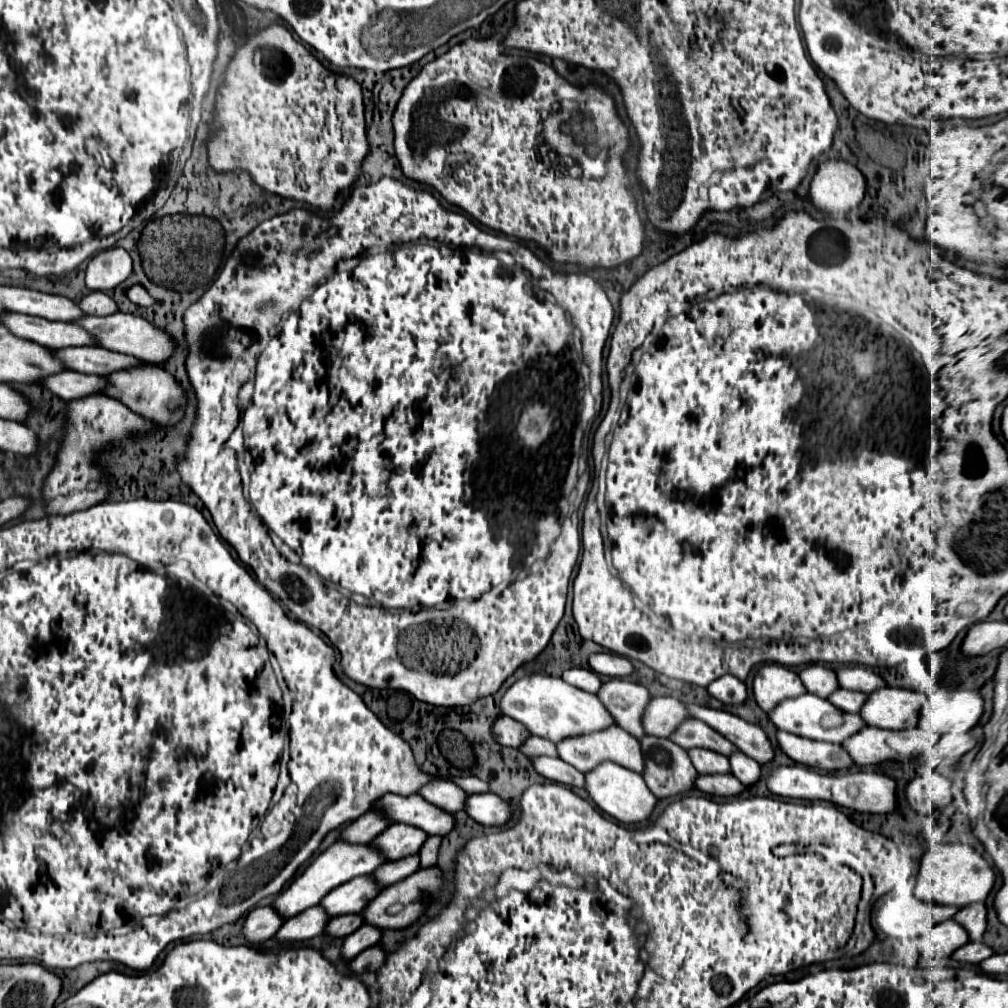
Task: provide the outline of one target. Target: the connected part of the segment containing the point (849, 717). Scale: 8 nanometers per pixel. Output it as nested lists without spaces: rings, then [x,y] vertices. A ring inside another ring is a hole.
[[[809,692],[803,696],[797,696],[797,698],[783,700],[773,712],[769,712],[769,718],[779,730],[785,730],[785,732],[791,732],[791,734],[797,734],[803,738],[811,738],[811,740],[833,742],[833,744],[841,744],[843,740],[847,740],[849,736],[857,734],[861,728],[867,726],[859,714],[841,712],[833,704],[829,704],[829,700],[823,700]]]

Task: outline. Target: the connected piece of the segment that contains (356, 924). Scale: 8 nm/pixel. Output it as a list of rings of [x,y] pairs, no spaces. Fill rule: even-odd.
[[[361,914],[335,916],[335,918],[331,918],[331,924],[325,928],[325,932],[327,932],[329,936],[339,936],[339,938],[343,938],[343,936],[353,934],[357,928],[361,928],[363,922],[365,922],[365,920],[363,920]]]

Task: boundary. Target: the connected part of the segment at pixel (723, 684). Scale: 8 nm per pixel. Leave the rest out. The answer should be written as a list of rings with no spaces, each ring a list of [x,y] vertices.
[[[731,674],[713,680],[707,690],[709,690],[709,694],[711,694],[713,698],[717,698],[719,702],[723,702],[723,704],[727,704],[727,706],[743,704],[745,698],[747,698],[747,688],[745,688],[745,684],[743,684],[739,678],[733,678]]]

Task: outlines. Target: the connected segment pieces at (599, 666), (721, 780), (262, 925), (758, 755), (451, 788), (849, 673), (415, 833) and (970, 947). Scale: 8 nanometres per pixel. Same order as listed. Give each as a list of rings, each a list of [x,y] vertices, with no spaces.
[[[601,652],[589,656],[589,664],[597,674],[611,676],[611,678],[625,678],[633,672],[633,664],[629,658],[621,658],[613,652]]]
[[[733,774],[699,776],[697,778],[697,788],[705,794],[711,794],[711,796],[737,796],[737,794],[747,790]]]
[[[257,906],[249,912],[245,924],[243,924],[243,936],[251,944],[265,942],[275,936],[275,932],[283,926],[285,918],[273,908],[273,906]]]
[[[689,704],[687,708],[695,718],[715,728],[719,734],[731,740],[743,754],[751,756],[759,764],[767,764],[775,758],[775,750],[761,726],[751,724],[727,710],[713,710],[713,708],[697,706],[697,704]]]
[[[433,780],[429,782],[429,786],[421,788],[419,792],[425,800],[429,800],[431,804],[455,814],[459,810],[465,810],[465,802],[467,802],[467,794],[455,786],[453,782],[443,782],[443,780]]]
[[[845,666],[837,670],[837,678],[839,678],[839,686],[841,688],[849,688],[849,690],[857,690],[857,692],[865,692],[871,694],[885,684],[885,680],[875,674],[871,668],[867,666]]]
[[[391,824],[391,828],[377,836],[377,840],[373,840],[371,844],[377,850],[381,850],[387,856],[387,860],[399,860],[417,854],[427,838],[429,834],[417,826]]]
[[[969,942],[961,946],[957,952],[953,952],[953,958],[957,962],[967,962],[967,964],[981,964],[989,956],[993,956],[993,948],[989,948],[983,942]]]

